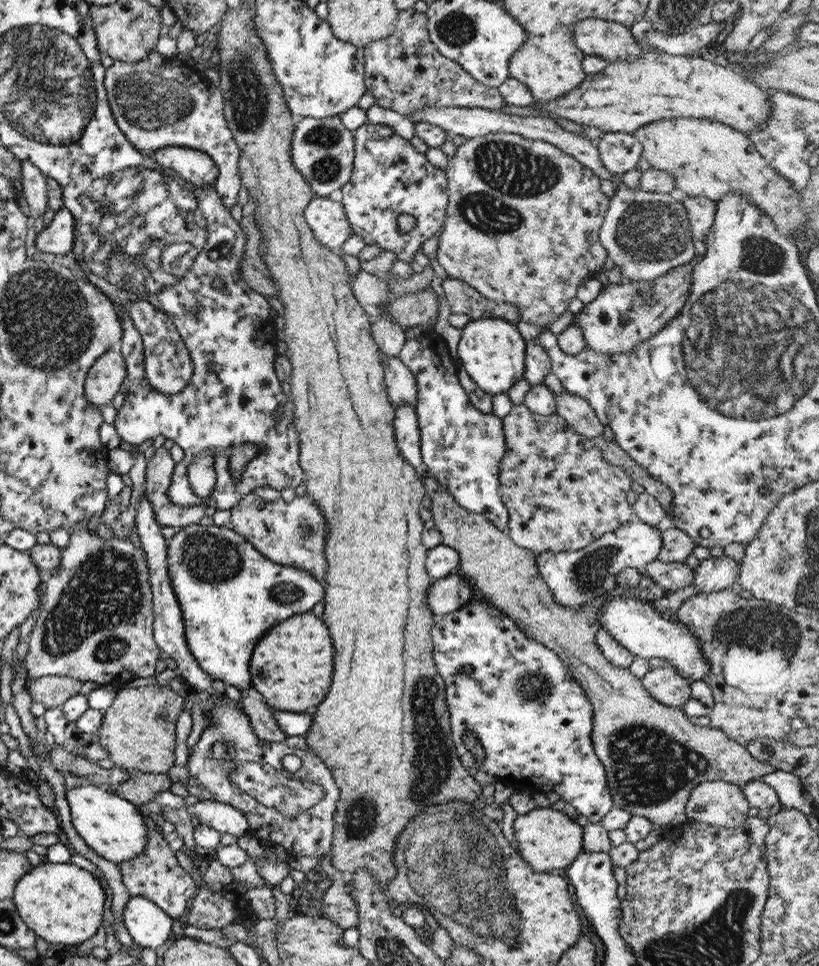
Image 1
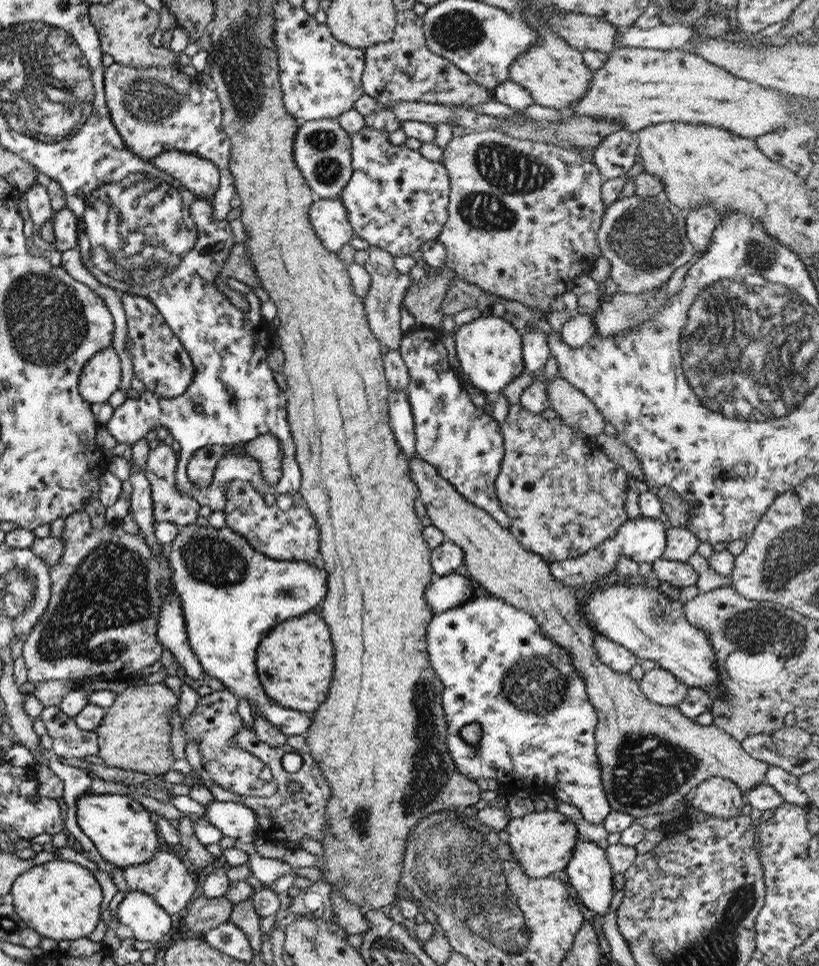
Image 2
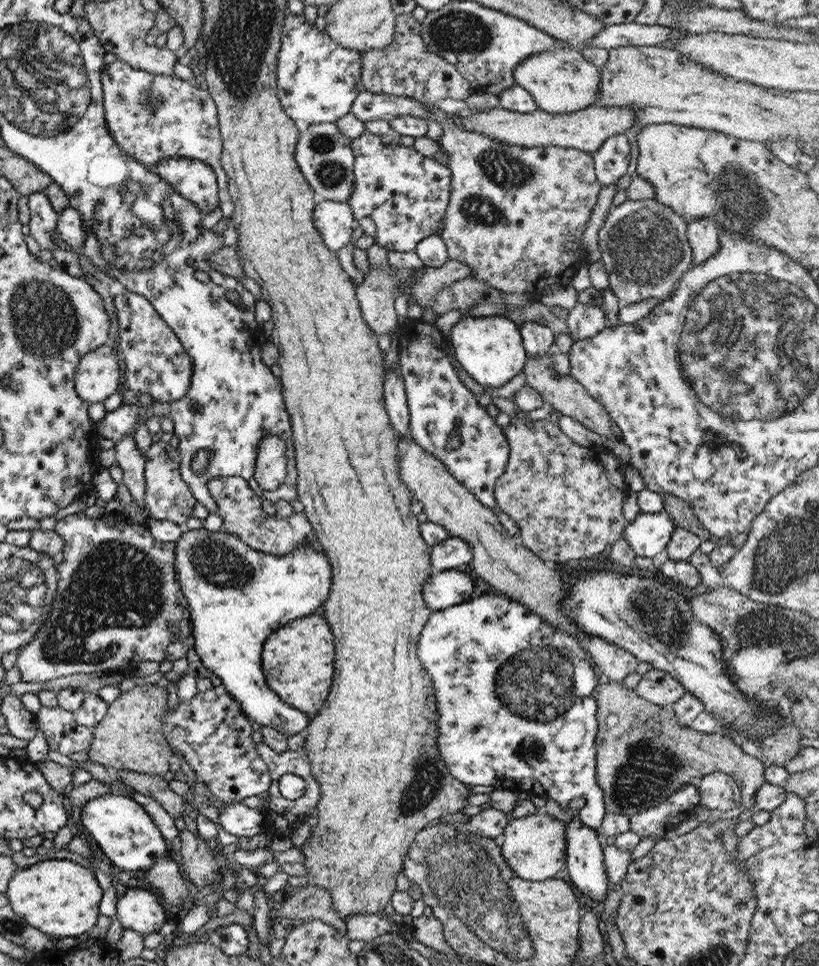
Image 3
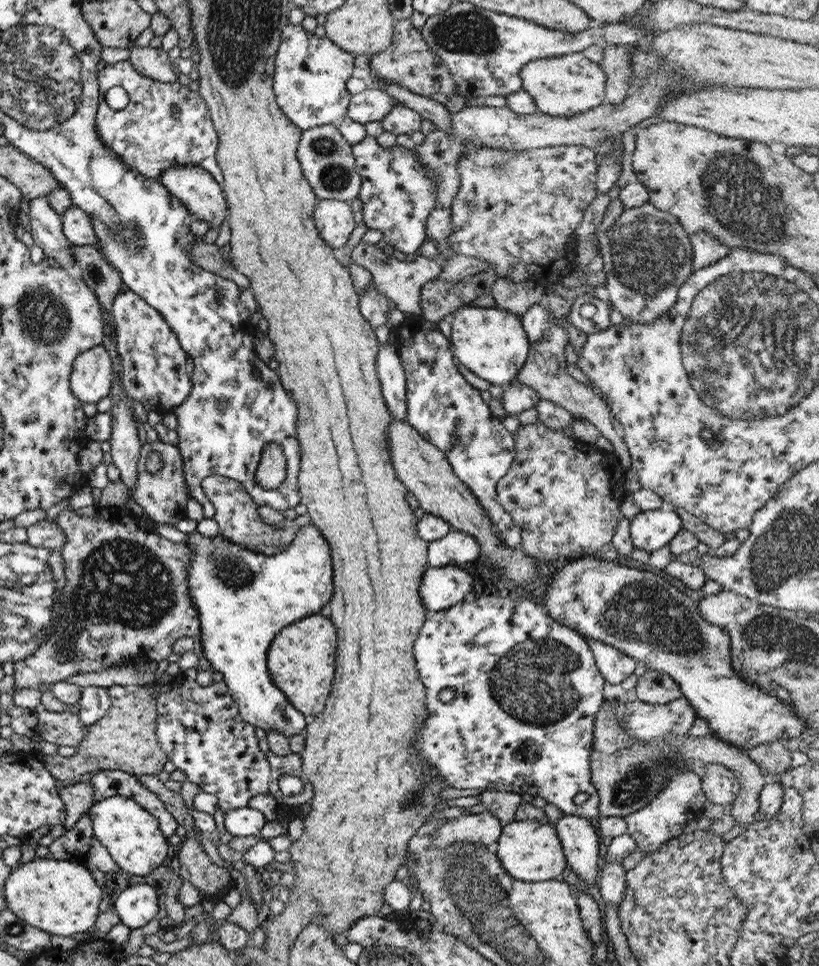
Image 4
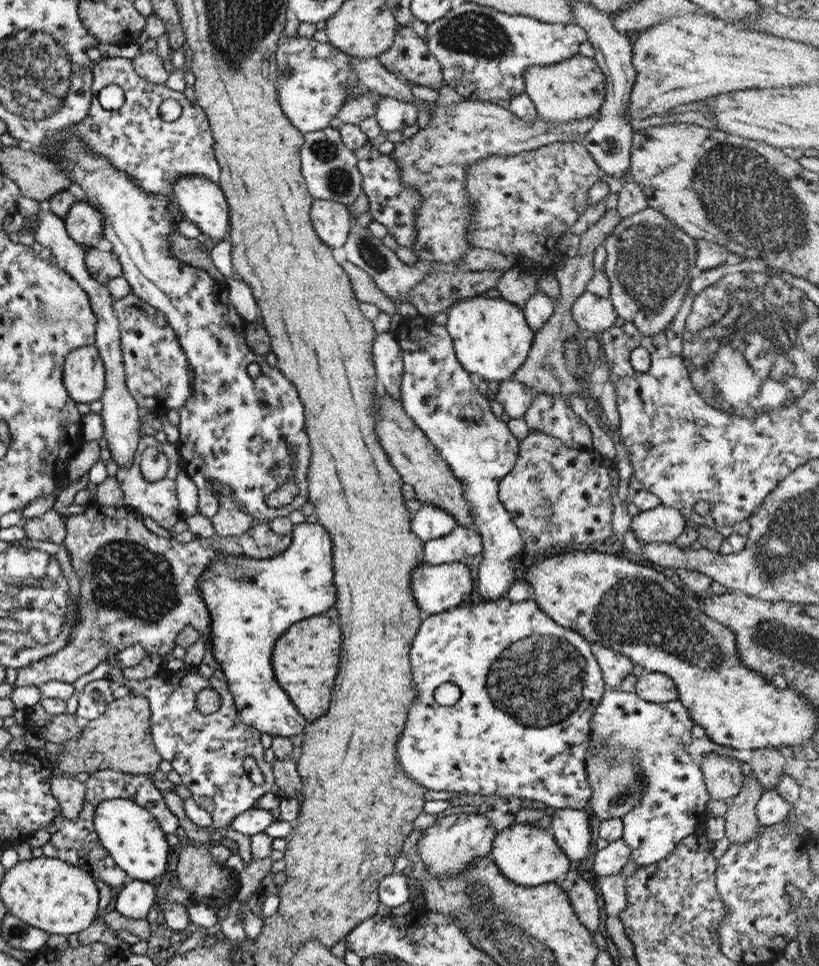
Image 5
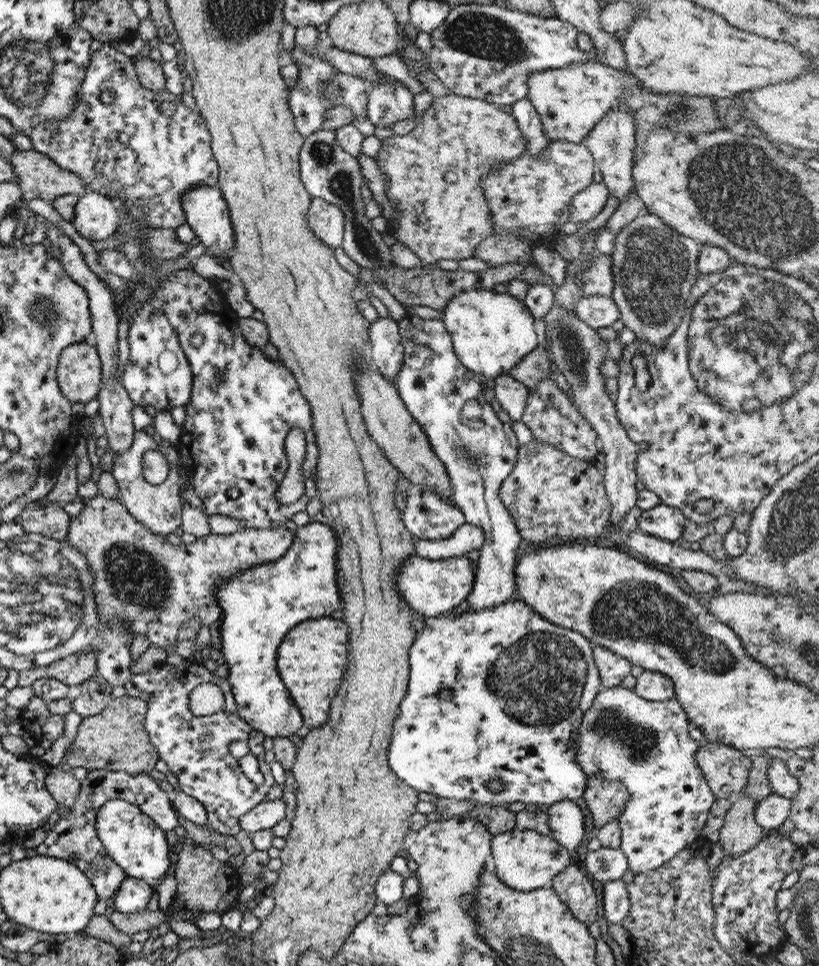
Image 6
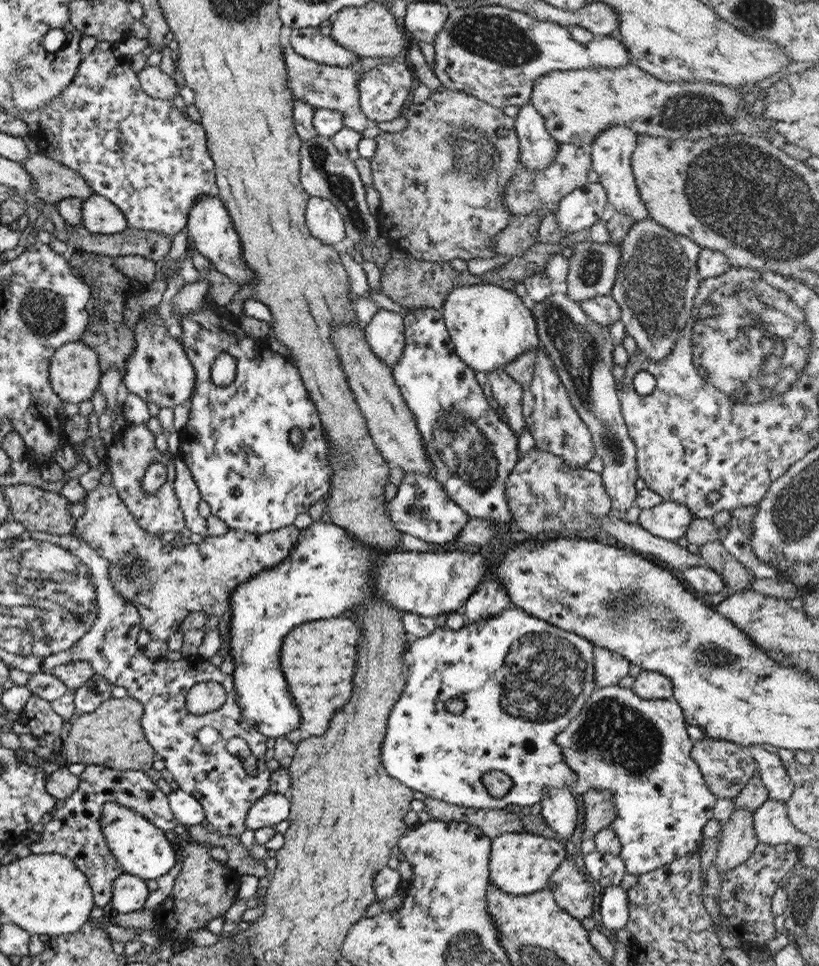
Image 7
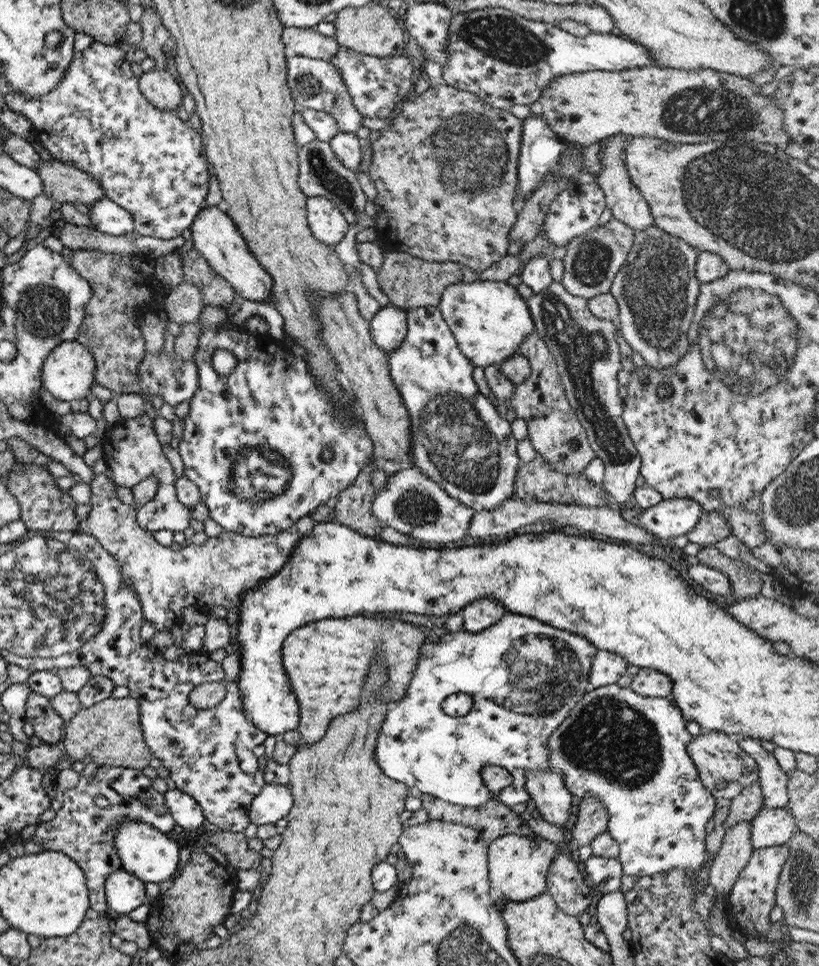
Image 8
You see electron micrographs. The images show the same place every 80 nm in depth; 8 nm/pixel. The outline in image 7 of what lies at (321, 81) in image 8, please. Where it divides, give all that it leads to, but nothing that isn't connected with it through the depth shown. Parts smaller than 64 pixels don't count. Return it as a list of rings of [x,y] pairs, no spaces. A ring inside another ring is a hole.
[[[286,45],[282,49],[284,63],[286,67],[286,81],[292,96],[295,99],[303,99],[307,104],[315,108],[326,108],[329,110],[337,110],[341,113],[343,119],[343,127],[349,127],[358,133],[363,132],[365,128],[371,125],[365,115],[361,112],[359,106],[359,93],[357,80],[369,70],[375,69],[379,64],[389,64],[396,61],[396,57],[380,56],[379,58],[360,57],[361,69],[354,72],[349,67],[333,67],[331,64],[321,64],[302,56],[299,56],[293,49]]]

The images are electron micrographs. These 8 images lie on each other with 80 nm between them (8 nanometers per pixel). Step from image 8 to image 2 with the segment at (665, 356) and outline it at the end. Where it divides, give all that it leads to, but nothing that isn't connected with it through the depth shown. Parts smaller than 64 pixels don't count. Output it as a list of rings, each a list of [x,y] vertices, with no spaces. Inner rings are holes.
[[[663,192],[646,197],[618,197],[606,206],[595,236],[602,257],[609,261],[608,276],[616,284],[617,290],[636,295],[663,286],[673,271],[683,266],[693,255],[694,248],[686,237],[684,225],[684,212],[671,204]]]

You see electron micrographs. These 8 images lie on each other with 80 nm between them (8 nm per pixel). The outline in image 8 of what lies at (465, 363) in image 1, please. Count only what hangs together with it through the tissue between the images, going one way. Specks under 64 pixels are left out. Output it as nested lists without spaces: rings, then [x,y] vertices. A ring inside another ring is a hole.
[[[473,281],[450,284],[442,290],[436,306],[454,336],[459,352],[472,366],[499,367],[513,353],[517,352],[533,331],[534,324],[525,302],[516,288],[507,281]]]

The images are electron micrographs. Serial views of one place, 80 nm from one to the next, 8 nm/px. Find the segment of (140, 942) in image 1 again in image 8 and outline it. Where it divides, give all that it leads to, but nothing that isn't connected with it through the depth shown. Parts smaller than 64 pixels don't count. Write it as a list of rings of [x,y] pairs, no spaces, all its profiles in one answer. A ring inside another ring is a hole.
[[[119,868],[104,882],[105,904],[118,916],[127,916],[135,908],[145,903],[143,881]]]

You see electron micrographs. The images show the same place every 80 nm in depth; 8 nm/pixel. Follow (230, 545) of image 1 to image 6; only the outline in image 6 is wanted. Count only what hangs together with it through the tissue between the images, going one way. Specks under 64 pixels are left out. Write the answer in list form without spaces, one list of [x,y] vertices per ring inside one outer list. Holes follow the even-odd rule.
[[[321,519],[293,528],[291,547],[279,560],[257,564],[240,573],[235,573],[221,582],[214,590],[214,599],[220,608],[219,644],[224,663],[227,664],[228,684],[231,688],[238,717],[264,737],[289,737],[303,732],[302,716],[289,697],[275,668],[275,648],[279,640],[299,622],[319,616],[329,617],[342,605],[341,592],[336,583],[337,538]]]

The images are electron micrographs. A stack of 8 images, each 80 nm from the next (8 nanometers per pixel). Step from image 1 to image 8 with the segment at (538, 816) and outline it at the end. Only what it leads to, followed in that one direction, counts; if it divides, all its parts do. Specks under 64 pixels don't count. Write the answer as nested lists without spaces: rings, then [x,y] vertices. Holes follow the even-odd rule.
[[[503,835],[494,838],[489,844],[487,849],[487,868],[488,868],[488,881],[491,888],[499,890],[507,902],[525,902],[531,900],[539,894],[546,893],[546,874],[555,858],[555,855],[560,852],[562,844],[554,843],[541,837],[529,838],[528,836],[519,835]]]

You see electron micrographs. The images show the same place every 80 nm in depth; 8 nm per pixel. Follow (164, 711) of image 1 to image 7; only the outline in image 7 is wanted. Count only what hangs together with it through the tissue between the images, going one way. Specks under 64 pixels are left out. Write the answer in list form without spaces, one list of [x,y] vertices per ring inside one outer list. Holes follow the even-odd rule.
[[[112,698],[101,703],[93,712],[78,714],[72,725],[67,725],[58,743],[61,760],[67,764],[105,766],[115,770],[144,772],[157,759],[145,740],[140,720],[142,704],[133,698]]]

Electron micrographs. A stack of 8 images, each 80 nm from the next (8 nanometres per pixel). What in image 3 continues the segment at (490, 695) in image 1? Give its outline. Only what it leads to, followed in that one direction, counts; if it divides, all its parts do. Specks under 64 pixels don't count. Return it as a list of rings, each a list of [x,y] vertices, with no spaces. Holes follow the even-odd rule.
[[[481,595],[473,599],[462,601],[455,606],[432,611],[424,624],[418,640],[417,654],[424,670],[432,680],[433,698],[435,698],[436,711],[436,750],[440,759],[446,764],[446,769],[456,781],[468,786],[493,786],[494,790],[503,789],[514,793],[535,792],[534,796],[543,796],[555,800],[562,810],[567,808],[573,798],[583,798],[583,807],[578,812],[580,821],[591,829],[596,829],[606,815],[603,795],[595,776],[596,750],[595,735],[597,728],[595,698],[592,692],[599,682],[591,665],[590,656],[583,650],[574,636],[556,630],[542,621],[540,616],[531,612],[529,608],[509,600],[504,595]]]

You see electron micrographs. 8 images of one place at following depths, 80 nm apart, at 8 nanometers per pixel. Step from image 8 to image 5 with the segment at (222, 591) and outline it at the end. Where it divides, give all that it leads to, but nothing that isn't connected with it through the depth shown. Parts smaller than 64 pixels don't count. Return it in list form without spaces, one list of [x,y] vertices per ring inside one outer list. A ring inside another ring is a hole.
[[[94,502],[86,506],[81,514],[62,515],[66,527],[63,547],[76,574],[74,582],[79,585],[75,606],[77,618],[71,624],[66,643],[62,649],[44,656],[27,666],[16,670],[15,687],[37,687],[47,681],[65,681],[72,684],[83,674],[89,674],[97,664],[108,658],[108,653],[121,652],[121,649],[138,642],[146,654],[164,656],[175,646],[177,633],[184,626],[191,626],[197,632],[205,632],[210,621],[207,609],[198,592],[196,582],[202,570],[215,560],[217,554],[229,558],[267,559],[277,556],[287,549],[290,535],[277,535],[265,524],[256,523],[241,536],[209,537],[204,540],[194,538],[186,543],[167,539],[150,532],[139,516],[125,506],[103,506]]]

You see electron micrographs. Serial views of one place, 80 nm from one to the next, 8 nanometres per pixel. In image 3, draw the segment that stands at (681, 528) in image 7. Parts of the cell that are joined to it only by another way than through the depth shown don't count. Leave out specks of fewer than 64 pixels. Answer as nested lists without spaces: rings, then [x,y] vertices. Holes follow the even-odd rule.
[[[663,510],[657,513],[640,512],[633,521],[624,526],[622,537],[631,546],[634,557],[651,559],[666,549],[674,528],[674,522]]]

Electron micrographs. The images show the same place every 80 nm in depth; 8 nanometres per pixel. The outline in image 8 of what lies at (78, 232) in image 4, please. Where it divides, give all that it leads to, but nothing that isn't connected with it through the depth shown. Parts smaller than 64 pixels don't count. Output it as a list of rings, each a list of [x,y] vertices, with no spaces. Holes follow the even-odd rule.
[[[107,197],[94,200],[89,205],[89,221],[92,228],[113,236],[133,231],[131,213]]]

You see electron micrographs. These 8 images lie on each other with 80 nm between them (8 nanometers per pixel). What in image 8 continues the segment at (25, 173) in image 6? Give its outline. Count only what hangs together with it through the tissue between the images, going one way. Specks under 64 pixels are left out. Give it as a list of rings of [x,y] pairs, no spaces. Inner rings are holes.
[[[42,160],[35,171],[42,182],[42,194],[57,202],[79,201],[89,206],[94,200],[106,197],[100,184],[86,172],[61,161]]]

